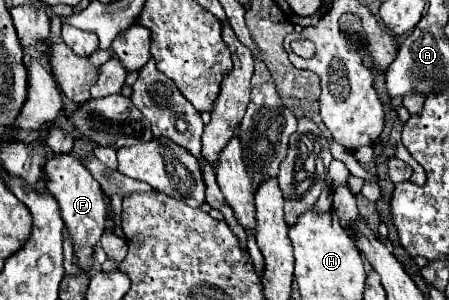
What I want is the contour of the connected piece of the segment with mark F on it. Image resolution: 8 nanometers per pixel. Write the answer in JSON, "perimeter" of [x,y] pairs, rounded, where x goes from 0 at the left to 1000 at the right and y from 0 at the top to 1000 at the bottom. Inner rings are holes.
{"perimeter":[[[131,517],[131,523],[109,530],[100,543],[100,577],[109,590],[105,630],[114,637],[114,650],[131,677],[131,710],[136,710],[136,730],[145,743],[158,817],[163,817],[163,843],[171,863],[167,883],[194,910],[207,883],[207,837],[220,817],[220,797],[225,797],[229,763],[234,763],[234,723],[238,723],[225,623],[207,597],[207,583],[180,550],[180,537],[163,517]]]}

